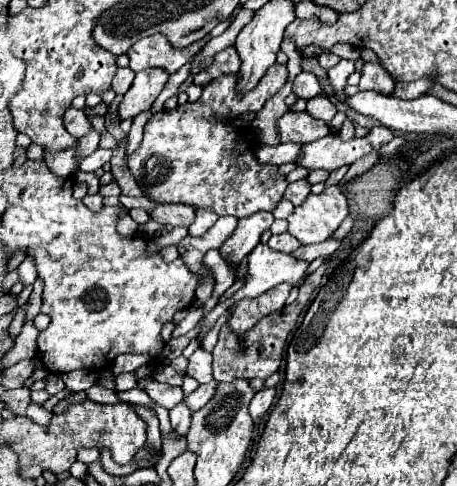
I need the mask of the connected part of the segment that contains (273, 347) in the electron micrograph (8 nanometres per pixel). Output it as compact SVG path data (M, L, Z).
M324 263L312 275L308 275L308 279L304 281L304 285L300 287L298 299L292 305L286 305L284 309L280 309L280 311L276 311L276 313L260 319L244 335L236 335L232 329L228 329L228 325L222 325L218 343L216 343L214 351L212 351L212 355L214 355L214 363L212 363L212 375L214 375L214 379L218 379L218 381L252 379L252 377L268 379L272 373L276 373L278 367L280 367L280 361L282 361L282 351L284 351L284 345L286 345L286 337L296 327L296 319L306 309L306 305L308 305L314 289L316 289L316 285L320 283L326 267L328 267L328 263Z

